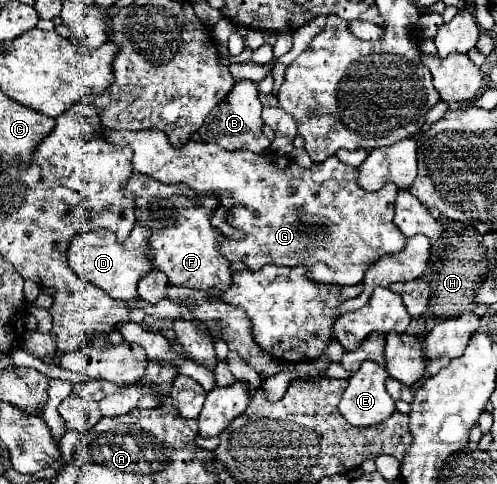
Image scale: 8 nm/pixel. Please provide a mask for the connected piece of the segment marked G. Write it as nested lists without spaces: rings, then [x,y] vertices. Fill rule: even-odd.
[[[110,129],[106,139],[116,145],[128,145],[134,151],[134,171],[150,175],[160,183],[184,183],[188,185],[196,197],[212,195],[222,201],[224,193],[230,193],[234,205],[228,209],[228,225],[240,229],[244,239],[230,239],[220,235],[220,253],[230,261],[242,261],[250,271],[258,271],[264,265],[280,265],[280,267],[306,267],[308,279],[316,283],[332,283],[332,285],[356,285],[362,283],[362,277],[370,263],[374,263],[382,255],[398,253],[404,247],[406,237],[394,225],[394,199],[398,187],[388,183],[380,191],[368,193],[358,185],[358,167],[342,163],[336,155],[328,157],[322,163],[314,163],[310,169],[300,167],[290,157],[278,153],[256,155],[250,151],[224,151],[218,145],[188,141],[180,147],[172,147],[168,137],[158,131],[116,131]]]

